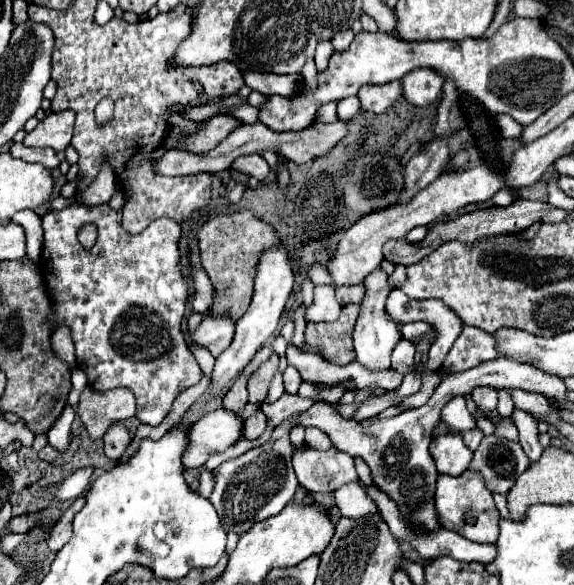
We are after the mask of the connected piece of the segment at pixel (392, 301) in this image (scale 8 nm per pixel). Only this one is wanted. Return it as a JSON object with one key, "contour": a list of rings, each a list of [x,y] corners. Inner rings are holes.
{"contour":[[[392,289],[386,301],[386,313],[398,321],[426,321],[434,325],[438,337],[428,353],[428,367],[432,371],[440,369],[444,357],[448,355],[452,343],[458,339],[464,327],[460,317],[452,309],[448,309],[444,301],[410,299],[408,295],[400,293],[400,289]]]}

